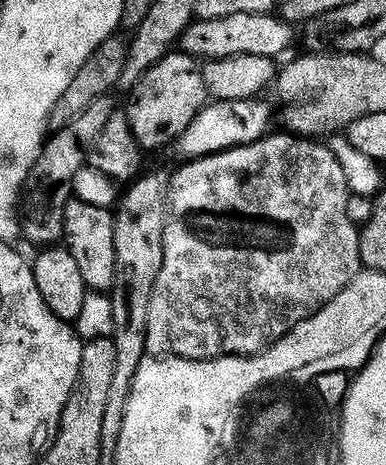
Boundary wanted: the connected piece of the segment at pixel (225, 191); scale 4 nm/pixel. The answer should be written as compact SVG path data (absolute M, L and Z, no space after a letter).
M281 133L277 134L276 137L266 135L262 139L253 141L248 145L239 145L232 149L225 149L219 153L213 153L211 156L188 160L186 162L187 166L184 167L178 177L175 177L173 183L172 217L169 219L168 227L164 232L164 258L161 261L161 269L157 274L157 279L155 284L153 284L152 294L149 298L148 325L145 327L144 347L150 356L209 359L210 357L246 357L252 353L258 353L259 350L267 348L278 337L284 337L297 323L301 323L301 319L305 319L309 315L316 313L319 309L323 309L325 303L329 303L329 299L333 299L333 295L337 295L337 291L341 291L361 272L361 262L359 260L359 235L361 229L358 224L355 226L355 221L351 218L350 211L347 210L347 191L349 191L349 184L345 171L342 170L341 163L337 163L337 159L331 153L331 150L327 148L326 144L320 143L318 140L296 139L291 135L286 136Z

